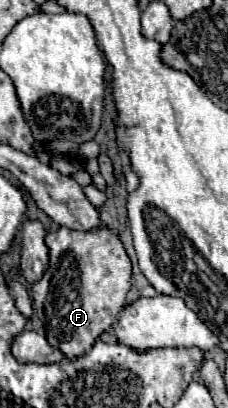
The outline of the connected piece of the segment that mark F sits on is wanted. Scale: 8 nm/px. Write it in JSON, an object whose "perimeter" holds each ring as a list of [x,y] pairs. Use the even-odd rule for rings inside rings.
{"perimeter":[[[108,225],[96,227],[92,231],[76,231],[68,227],[60,227],[58,231],[46,233],[46,245],[50,249],[50,265],[44,271],[44,277],[32,285],[32,303],[34,311],[46,327],[46,337],[50,345],[58,347],[66,357],[80,357],[88,347],[94,345],[100,333],[108,331],[114,319],[120,315],[126,305],[126,293],[132,287],[132,265],[122,239],[116,229]]]}

